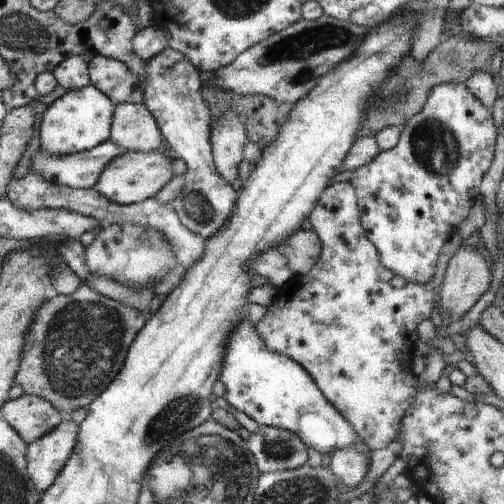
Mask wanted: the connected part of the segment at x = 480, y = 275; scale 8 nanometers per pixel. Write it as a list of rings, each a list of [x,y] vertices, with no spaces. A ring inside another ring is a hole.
[[[462,247],[452,256],[438,295],[442,310],[453,319],[466,314],[492,284],[488,262],[472,247]]]

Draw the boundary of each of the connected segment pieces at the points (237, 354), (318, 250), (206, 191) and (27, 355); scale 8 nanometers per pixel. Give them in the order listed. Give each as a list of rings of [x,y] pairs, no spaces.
[[[242,318],[232,330],[221,381],[226,385],[231,409],[241,410],[260,426],[278,427],[296,434],[308,448],[327,458],[336,450],[363,442],[339,409],[320,392],[311,373],[292,358],[270,352],[250,319]]]
[[[303,228],[278,244],[277,249],[288,260],[288,268],[295,278],[306,275],[318,262],[323,250],[320,237],[314,231]]]
[[[168,46],[156,58],[148,61],[150,86],[146,91],[145,104],[158,119],[164,133],[167,149],[186,160],[189,166],[184,192],[173,202],[185,225],[207,240],[214,238],[226,228],[235,215],[239,194],[232,184],[220,174],[215,160],[215,145],[212,142],[214,112],[204,98],[204,74],[184,52]]]
[[[85,284],[72,296],[55,294],[36,314],[24,352],[24,362],[20,369],[17,384],[26,393],[44,397],[52,401],[59,411],[70,416],[77,408],[89,409],[92,403],[103,395],[118,378],[127,363],[131,346],[144,330],[151,315],[144,314],[132,306],[114,300]]]

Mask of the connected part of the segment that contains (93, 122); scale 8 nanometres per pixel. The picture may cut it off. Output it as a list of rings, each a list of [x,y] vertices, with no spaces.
[[[92,84],[80,90],[71,90],[54,101],[44,112],[41,126],[42,152],[54,156],[68,156],[89,151],[112,138],[117,104],[100,88]]]

